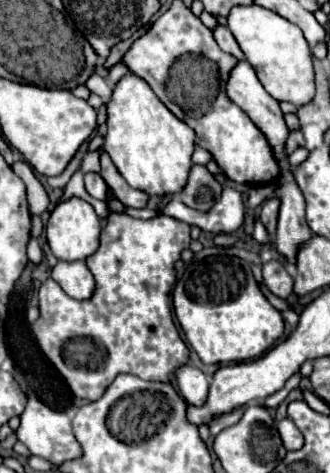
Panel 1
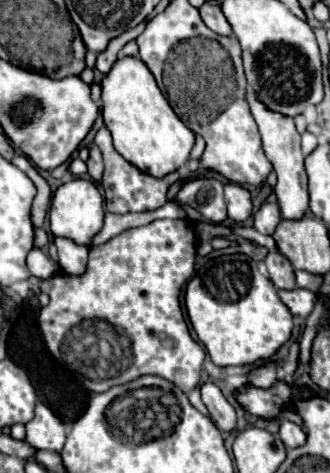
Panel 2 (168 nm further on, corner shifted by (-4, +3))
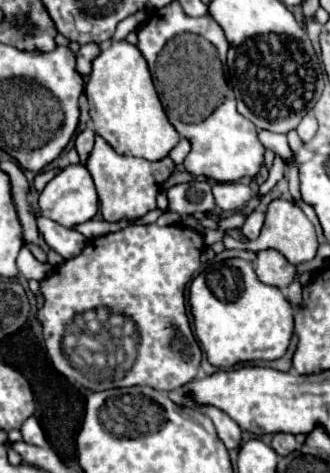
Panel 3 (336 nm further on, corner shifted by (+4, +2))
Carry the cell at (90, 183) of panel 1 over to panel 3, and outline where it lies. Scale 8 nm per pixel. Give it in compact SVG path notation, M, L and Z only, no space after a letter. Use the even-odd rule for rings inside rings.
M84 129L78 137L76 137L76 151L80 155L80 163L86 165L88 163L88 157L92 153L92 147L94 147L94 131L90 129Z

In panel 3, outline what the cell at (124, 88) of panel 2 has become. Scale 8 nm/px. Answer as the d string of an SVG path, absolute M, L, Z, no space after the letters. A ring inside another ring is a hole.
M112 41L104 47L92 63L92 73L84 93L90 103L90 117L96 135L112 145L116 153L144 157L146 161L160 161L160 157L168 157L168 153L178 145L180 135L168 121L148 65L134 45L126 41Z

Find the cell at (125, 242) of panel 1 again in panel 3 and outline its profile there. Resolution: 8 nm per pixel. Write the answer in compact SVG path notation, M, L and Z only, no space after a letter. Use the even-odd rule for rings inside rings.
M148 223L130 225L122 231L90 239L86 245L88 247L84 247L80 255L66 259L50 277L40 281L44 305L38 311L38 321L42 323L42 335L52 365L78 389L88 391L132 385L174 391L194 381L202 351L192 335L186 315L184 287L192 281L200 267L200 253L204 247L200 233L186 225L160 227L156 223ZM94 351L104 355L106 367L94 363Z

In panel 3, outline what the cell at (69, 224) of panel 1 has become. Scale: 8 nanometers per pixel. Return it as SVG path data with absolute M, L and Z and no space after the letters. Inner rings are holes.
M84 165L64 167L40 193L40 209L42 209L44 217L48 217L68 229L74 229L76 225L90 221L98 213L98 195L96 195L88 169Z

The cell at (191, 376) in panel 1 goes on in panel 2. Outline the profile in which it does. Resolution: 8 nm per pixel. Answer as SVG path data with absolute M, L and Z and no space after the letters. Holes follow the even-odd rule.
M204 382L202 384L202 402L206 404L212 420L216 422L216 426L220 430L232 432L236 428L236 412L232 408L232 404L222 396L218 386L214 386L212 382Z

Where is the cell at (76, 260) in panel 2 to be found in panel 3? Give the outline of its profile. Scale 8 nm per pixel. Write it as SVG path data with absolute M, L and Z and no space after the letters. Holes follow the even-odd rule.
M38 217L36 221L38 221L38 229L40 229L40 235L44 237L46 245L52 251L56 251L58 255L62 255L64 259L72 259L84 249L86 237L82 233L78 233L74 229L66 229L48 217Z

